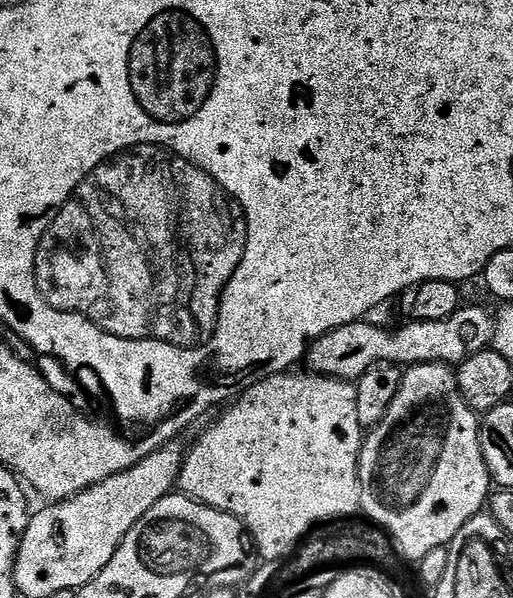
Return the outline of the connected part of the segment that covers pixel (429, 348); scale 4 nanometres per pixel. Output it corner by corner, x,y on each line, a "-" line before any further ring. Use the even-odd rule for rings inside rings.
461,306
449,319
442,321
415,321
405,322
405,327
397,331
384,332
382,328
375,327
372,321
361,321
342,325
320,339
316,339
309,347
306,363
318,375
325,375
331,379
346,379
355,381
366,373
366,369
375,367
377,363
395,363
407,369
417,363
447,363
458,365
474,353
492,347
492,334
496,328
493,312
484,307

